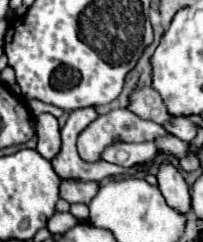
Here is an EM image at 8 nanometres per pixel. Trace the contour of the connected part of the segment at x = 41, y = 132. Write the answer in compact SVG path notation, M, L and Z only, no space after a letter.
M41 113L35 121L37 125L37 151L45 157L45 159L53 159L59 151L59 123L51 113Z

